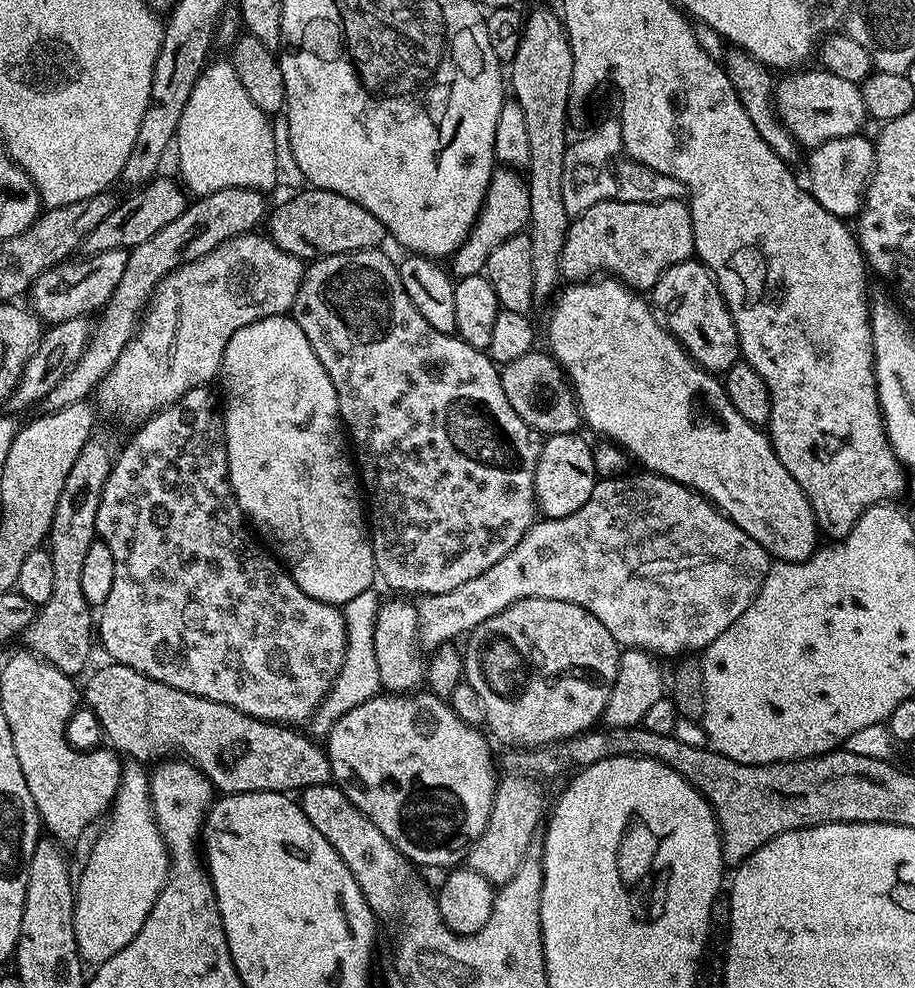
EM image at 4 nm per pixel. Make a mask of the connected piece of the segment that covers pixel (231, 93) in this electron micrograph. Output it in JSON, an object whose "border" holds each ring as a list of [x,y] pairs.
{"border":[[[231,59],[215,60],[200,73],[186,110],[182,110],[176,131],[178,148],[180,144],[179,179],[196,198],[227,188],[275,189],[273,121],[269,113],[250,102],[250,94],[242,87]]]}

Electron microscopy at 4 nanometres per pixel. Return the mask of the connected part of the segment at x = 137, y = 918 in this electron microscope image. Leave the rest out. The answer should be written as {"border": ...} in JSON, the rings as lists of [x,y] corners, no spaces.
{"border":[[[128,760],[123,765],[120,789],[116,791],[112,807],[106,813],[108,821],[105,822],[104,829],[97,834],[96,841],[88,852],[88,861],[85,862],[84,869],[78,872],[78,879],[74,884],[74,934],[81,961],[88,966],[98,966],[103,960],[118,954],[118,950],[125,948],[136,937],[138,930],[142,930],[150,910],[154,910],[154,902],[158,902],[162,890],[168,885],[168,847],[164,844],[152,809],[152,791],[148,785],[150,772],[144,768],[147,767],[138,760]]]}

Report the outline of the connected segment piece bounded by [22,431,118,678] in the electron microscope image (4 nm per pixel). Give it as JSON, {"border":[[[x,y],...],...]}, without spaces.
{"border":[[[97,431],[82,446],[82,454],[78,454],[78,462],[70,466],[70,474],[66,474],[66,486],[62,486],[62,494],[58,494],[58,506],[54,510],[52,530],[46,541],[54,558],[54,594],[50,594],[50,602],[46,602],[37,611],[36,617],[30,622],[30,626],[22,633],[27,647],[41,660],[47,660],[49,664],[62,670],[62,674],[76,678],[88,664],[92,656],[92,644],[94,648],[94,612],[86,602],[82,594],[82,562],[86,562],[86,550],[98,538],[96,535],[96,519],[98,518],[98,506],[102,502],[102,490],[106,486],[106,478],[110,474],[113,463],[118,455],[118,443],[112,436]]]}

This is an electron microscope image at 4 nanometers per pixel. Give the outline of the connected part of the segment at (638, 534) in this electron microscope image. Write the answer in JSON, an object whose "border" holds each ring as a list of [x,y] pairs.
{"border":[[[636,470],[633,476],[630,475],[623,474],[612,479],[597,479],[586,506],[578,506],[578,510],[574,510],[574,514],[566,514],[566,518],[537,519],[536,523],[530,526],[530,530],[526,530],[522,542],[518,542],[518,546],[514,546],[514,550],[510,550],[510,554],[506,554],[506,558],[502,558],[502,562],[494,562],[494,566],[490,566],[490,570],[478,574],[478,578],[470,578],[470,582],[458,586],[458,590],[437,596],[419,597],[415,601],[415,606],[420,619],[420,638],[423,647],[435,650],[442,644],[455,641],[457,639],[455,636],[463,637],[482,622],[486,622],[486,618],[506,610],[519,600],[546,598],[547,600],[574,602],[574,606],[582,606],[587,612],[594,614],[594,618],[598,618],[598,622],[602,622],[602,626],[606,626],[606,630],[610,630],[610,634],[624,650],[638,648],[641,652],[650,652],[657,658],[665,658],[664,656],[680,658],[687,652],[696,654],[708,648],[710,642],[714,642],[714,638],[718,638],[718,634],[722,634],[722,630],[726,630],[726,626],[738,622],[738,618],[742,618],[746,606],[750,606],[750,602],[754,602],[770,567],[769,554],[762,546],[758,546],[758,542],[754,542],[754,538],[750,538],[750,534],[746,534],[746,530],[742,530],[733,520],[729,520],[711,500],[704,499],[699,492],[694,492],[684,484],[679,484],[653,472]]]}

